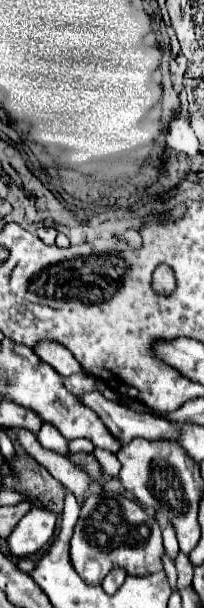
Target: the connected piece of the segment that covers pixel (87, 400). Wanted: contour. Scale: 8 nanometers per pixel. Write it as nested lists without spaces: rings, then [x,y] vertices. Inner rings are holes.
[[[98,392],[80,394],[78,400],[86,408],[94,410],[122,444],[136,436],[146,440],[160,440],[160,436],[168,436],[168,432],[172,432],[172,428],[168,428],[168,424],[164,424],[162,420],[156,420],[156,416],[140,416],[138,412],[132,412],[118,402],[106,400]]]

